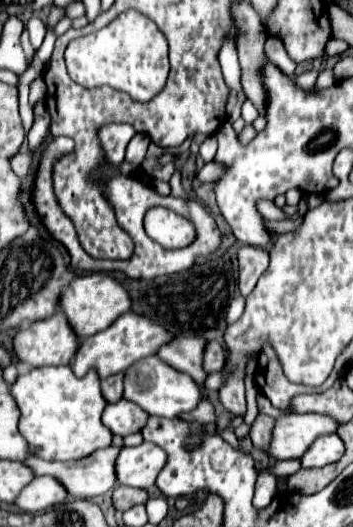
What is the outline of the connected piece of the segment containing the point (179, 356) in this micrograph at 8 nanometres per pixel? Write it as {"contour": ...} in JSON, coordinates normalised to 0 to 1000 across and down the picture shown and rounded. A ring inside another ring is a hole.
{"contour":[[[501,638],[490,649],[467,653],[445,676],[496,702],[535,710],[552,725],[581,732],[581,721],[592,713],[575,698],[581,653],[586,645],[569,638]]]}

